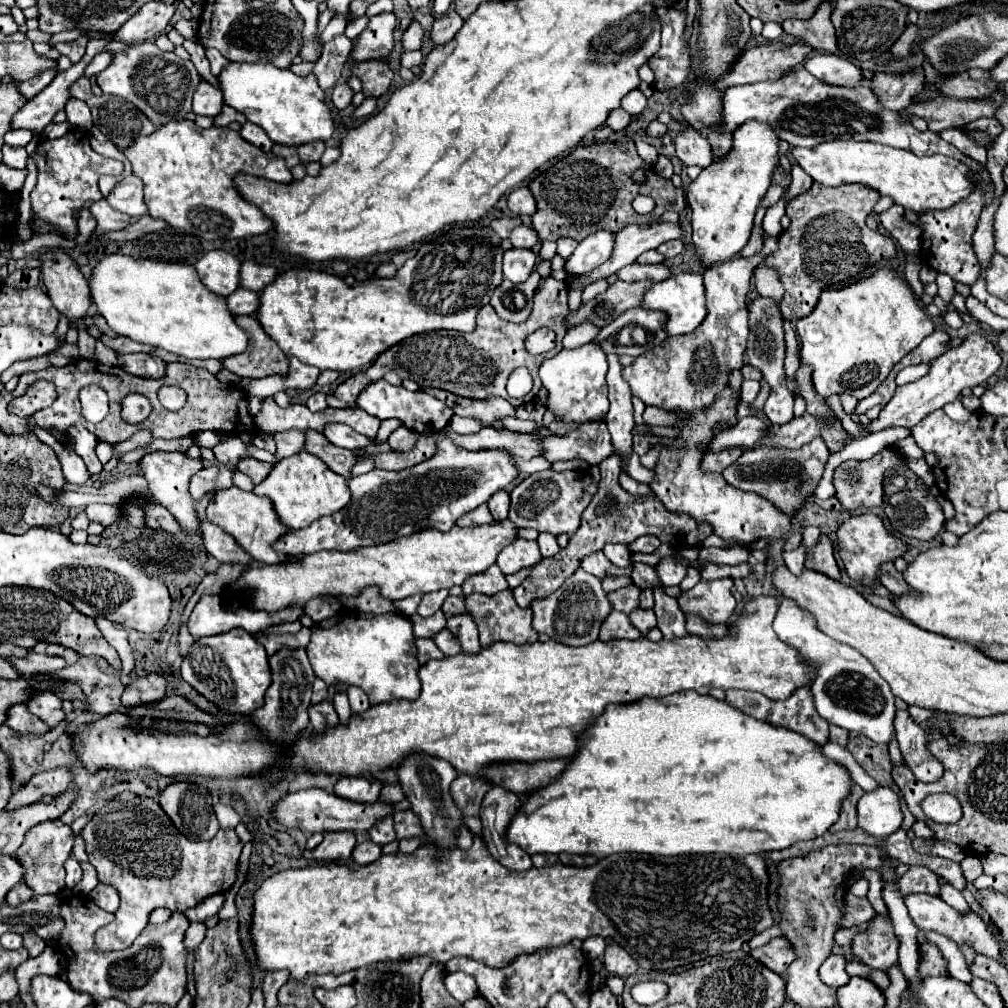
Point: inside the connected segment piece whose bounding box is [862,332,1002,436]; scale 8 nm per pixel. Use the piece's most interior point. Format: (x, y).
(974, 362)

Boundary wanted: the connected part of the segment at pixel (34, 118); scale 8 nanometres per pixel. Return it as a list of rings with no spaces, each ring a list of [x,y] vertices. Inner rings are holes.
[[[106,38],[90,40],[82,62],[74,64],[72,68],[68,68],[64,72],[58,72],[58,76],[52,80],[52,84],[46,90],[42,90],[36,98],[28,100],[26,106],[22,110],[18,110],[18,114],[14,114],[12,128],[26,128],[34,134],[40,134],[52,122],[54,114],[66,106],[66,102],[70,100],[68,88],[72,86],[74,80],[78,80],[82,76],[86,64],[92,60],[94,54],[98,54],[104,48],[106,42],[108,42]]]

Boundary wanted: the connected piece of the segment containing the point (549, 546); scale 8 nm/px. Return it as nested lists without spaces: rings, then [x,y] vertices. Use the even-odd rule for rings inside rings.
[[[544,532],[538,536],[538,546],[540,546],[540,554],[542,554],[544,558],[552,558],[552,556],[558,554],[558,550],[560,550],[560,546],[558,546],[558,542],[556,542],[556,536],[544,534]]]

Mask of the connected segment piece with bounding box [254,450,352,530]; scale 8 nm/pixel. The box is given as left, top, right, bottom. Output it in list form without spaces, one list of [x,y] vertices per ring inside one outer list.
[[[302,450],[294,456],[282,458],[272,468],[268,478],[254,488],[254,494],[268,496],[274,502],[274,508],[276,508],[280,520],[292,530],[306,528],[320,516],[334,514],[336,510],[344,508],[352,498],[348,482],[344,482],[342,476],[334,474],[318,456],[314,456],[306,450]]]

